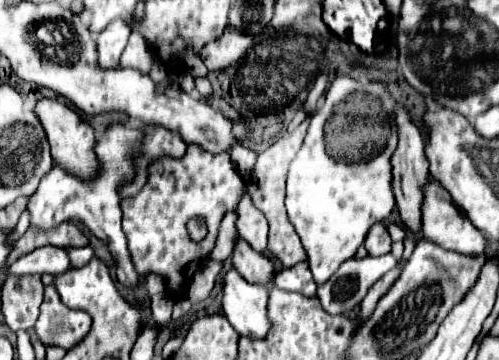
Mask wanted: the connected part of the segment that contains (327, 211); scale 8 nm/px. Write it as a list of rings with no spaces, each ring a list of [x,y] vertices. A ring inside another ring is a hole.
[[[334,79],[324,95],[322,107],[310,119],[308,135],[302,143],[302,149],[294,157],[288,171],[286,187],[286,209],[290,223],[302,239],[302,245],[308,255],[308,265],[316,283],[328,281],[334,271],[350,257],[356,255],[358,247],[364,243],[370,227],[378,221],[384,221],[396,201],[392,191],[392,165],[390,157],[396,149],[396,135],[388,139],[386,149],[362,165],[344,165],[330,159],[324,151],[324,123],[334,113],[334,107],[348,99],[356,89],[366,89],[364,85],[350,83],[348,79]]]

